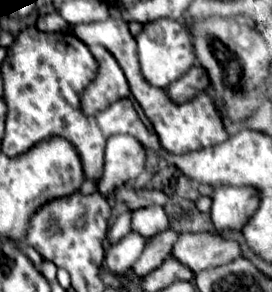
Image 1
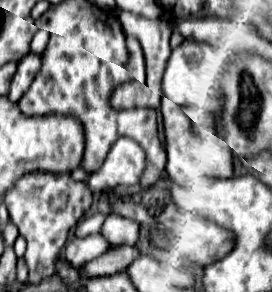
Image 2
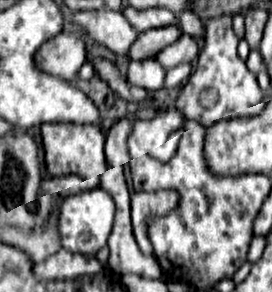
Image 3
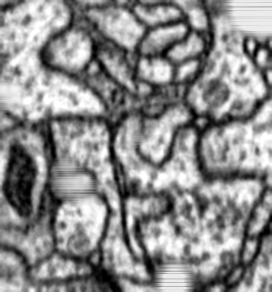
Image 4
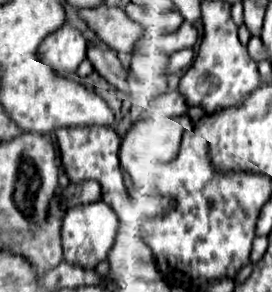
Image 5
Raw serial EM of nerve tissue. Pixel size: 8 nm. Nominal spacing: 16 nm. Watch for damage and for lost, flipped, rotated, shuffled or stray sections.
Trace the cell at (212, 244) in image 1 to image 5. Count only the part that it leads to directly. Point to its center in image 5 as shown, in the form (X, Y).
(111, 24)

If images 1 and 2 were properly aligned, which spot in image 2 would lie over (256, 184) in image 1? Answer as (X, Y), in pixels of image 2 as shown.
(238, 230)

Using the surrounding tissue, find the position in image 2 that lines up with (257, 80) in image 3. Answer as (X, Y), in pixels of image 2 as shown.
(8, 216)

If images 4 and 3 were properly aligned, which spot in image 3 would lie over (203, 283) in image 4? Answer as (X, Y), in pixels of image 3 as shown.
(210, 279)

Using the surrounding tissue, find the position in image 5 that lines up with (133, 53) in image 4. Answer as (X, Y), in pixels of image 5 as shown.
(125, 53)

